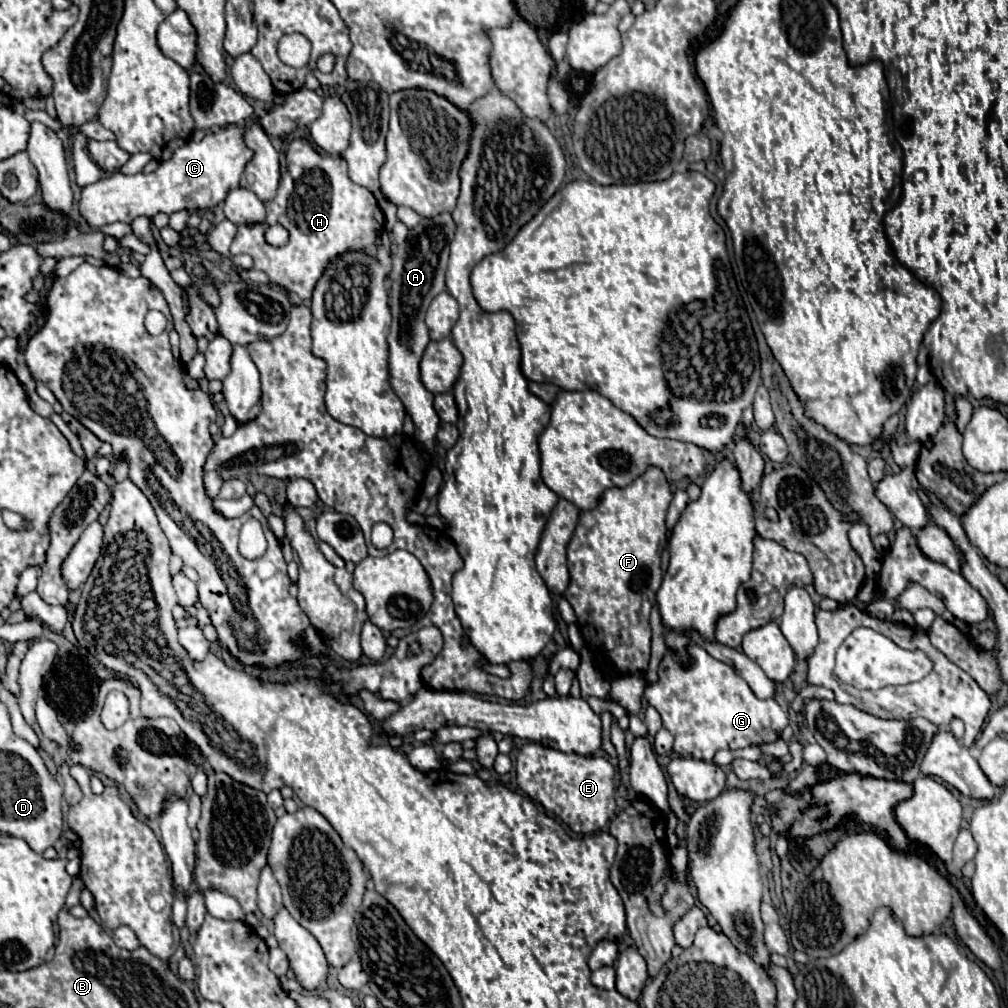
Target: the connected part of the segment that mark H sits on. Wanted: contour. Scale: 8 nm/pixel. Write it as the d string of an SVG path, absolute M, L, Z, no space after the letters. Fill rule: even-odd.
M294 139L288 145L286 171L276 197L264 203L266 219L262 223L238 225L230 253L248 253L254 259L254 269L264 271L272 285L296 293L300 299L310 299L334 257L362 251L376 259L376 239L384 229L384 215L374 195L348 179L346 161L342 157L320 155L306 139ZM272 223L282 223L290 231L290 239L284 247L276 249L264 241L264 231Z

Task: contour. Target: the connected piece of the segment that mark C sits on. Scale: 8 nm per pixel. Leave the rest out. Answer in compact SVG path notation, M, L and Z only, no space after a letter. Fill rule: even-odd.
M218 129L200 141L190 139L186 145L178 147L174 155L168 161L162 161L150 175L124 175L118 171L98 183L86 185L80 197L80 213L90 227L100 229L114 221L130 223L140 215L154 217L156 213L172 215L184 209L212 209L226 197L228 189L238 185L250 157L252 153L248 153L244 141L240 141L240 129Z

